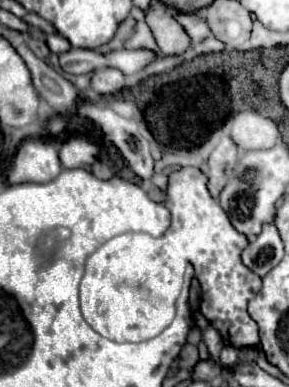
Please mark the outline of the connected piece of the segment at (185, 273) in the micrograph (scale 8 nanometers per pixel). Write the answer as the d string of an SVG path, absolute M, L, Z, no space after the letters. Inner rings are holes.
M184 167L184 169L176 171L176 173L172 173L172 175L170 175L168 189L166 189L166 207L168 207L170 213L172 213L172 225L170 225L164 235L158 237L158 239L154 239L154 237L144 235L144 233L124 233L124 235L118 235L118 237L112 237L110 241L106 241L100 249L96 249L96 251L86 259L86 273L84 273L84 279L82 279L82 283L80 283L80 307L82 307L82 315L84 315L86 323L88 323L94 331L98 331L102 337L106 337L106 339L110 339L110 341L132 341L132 343L138 343L138 341L146 341L146 339L156 337L156 335L158 335L160 331L164 331L164 327L168 327L168 323L174 319L174 313L176 313L174 303L178 303L178 295L188 293L188 309L190 309L189 290L193 277L196 277L198 283L200 283L200 289L202 289L200 313L202 313L206 319L210 319L210 325L216 327L216 331L222 335L224 343L226 343L226 345L232 345L232 347L236 347L236 349L240 349L240 347L254 347L254 345L260 343L258 327L256 327L254 319L250 319L250 315L248 315L248 311L246 311L246 303L260 291L260 277L258 277L256 273L252 273L248 267L244 267L244 263L242 263L242 259L240 259L240 253L242 253L244 247L248 245L248 239L246 239L244 233L240 233L240 231L236 231L236 229L232 227L232 223L230 223L228 215L224 215L224 209L220 207L220 203L218 203L212 195L210 195L210 197L208 197L208 195L210 195L210 191L208 191L208 177L206 177L200 169L196 169L196 167Z

